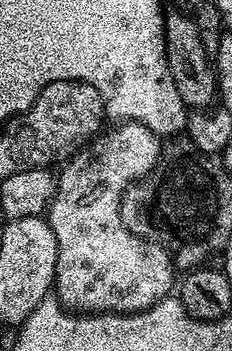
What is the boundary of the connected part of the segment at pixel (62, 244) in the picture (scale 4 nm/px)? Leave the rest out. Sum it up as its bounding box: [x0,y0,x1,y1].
[46,122,178,316]

